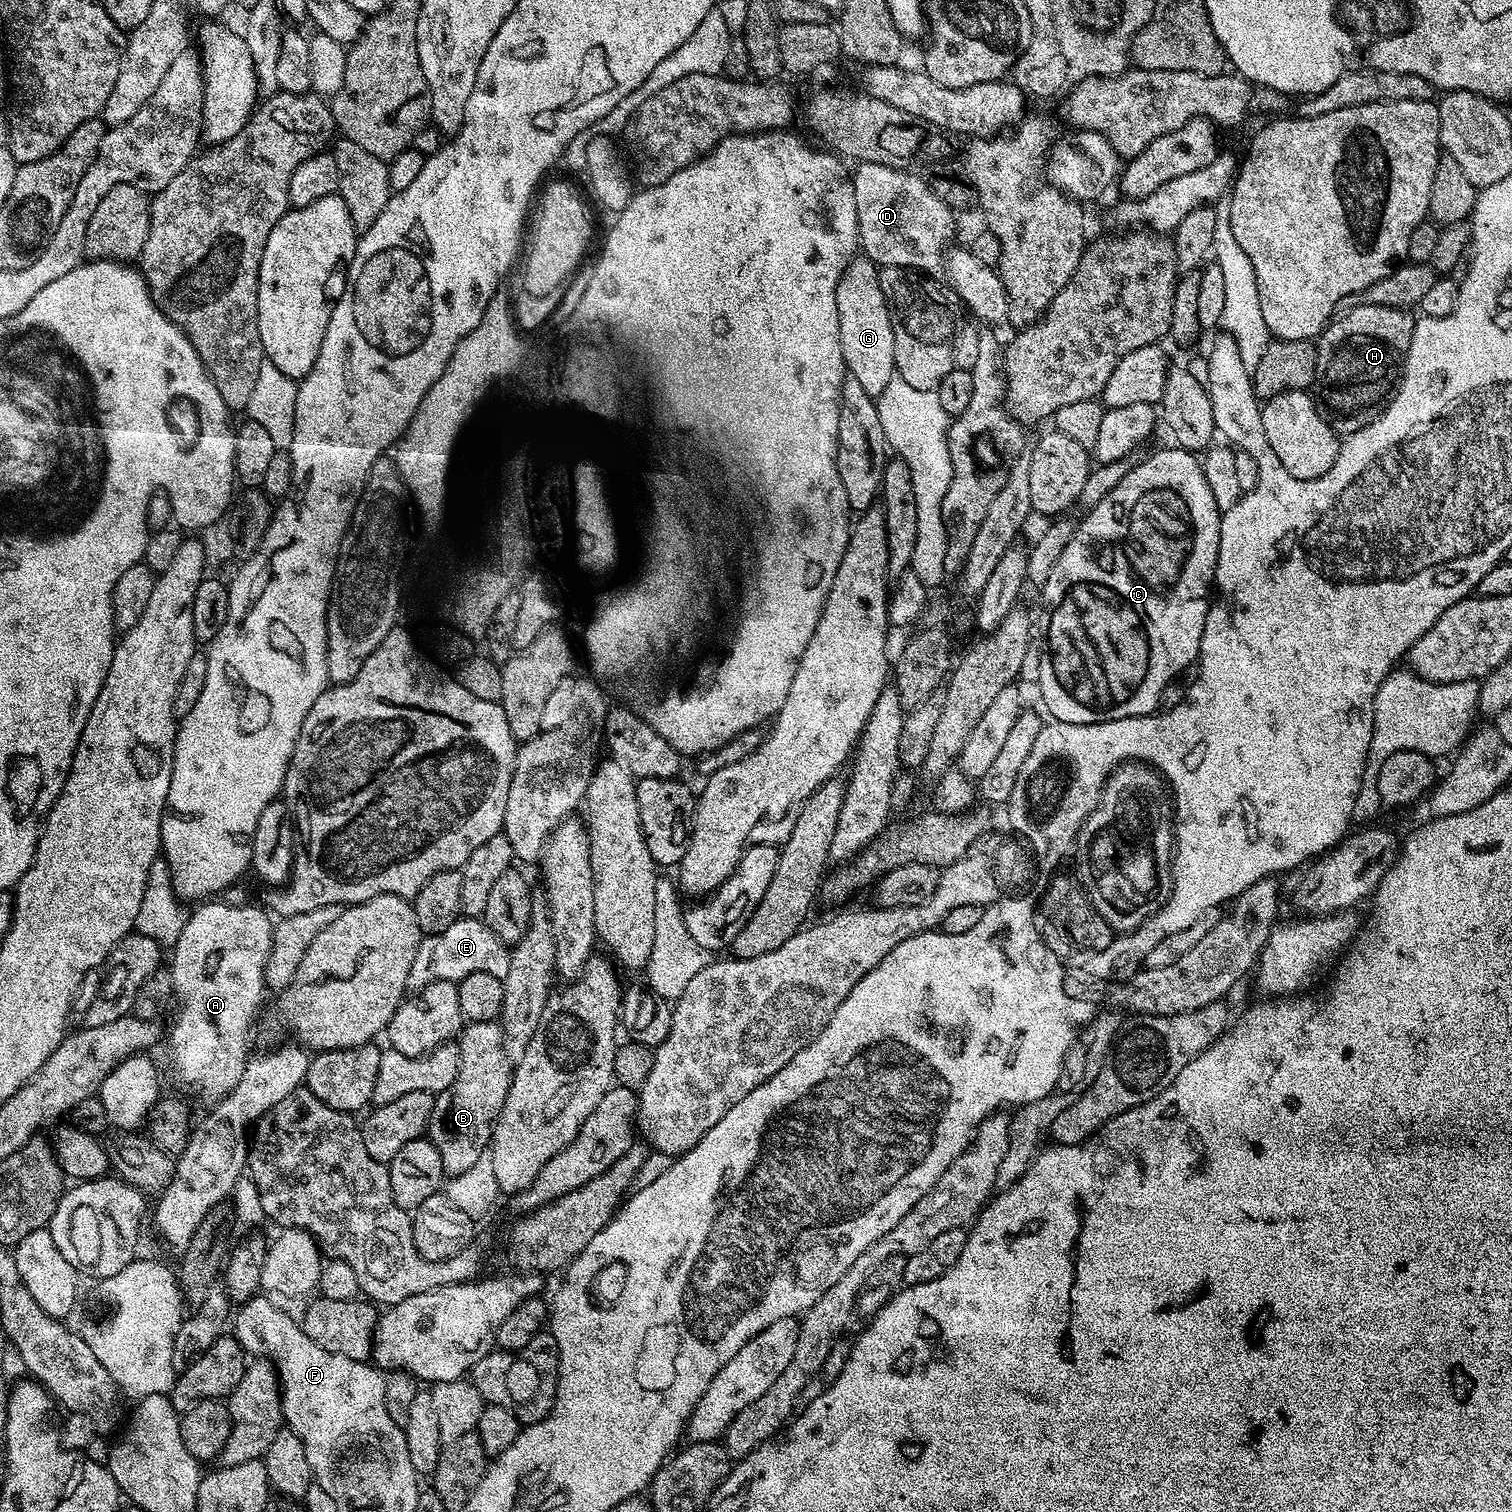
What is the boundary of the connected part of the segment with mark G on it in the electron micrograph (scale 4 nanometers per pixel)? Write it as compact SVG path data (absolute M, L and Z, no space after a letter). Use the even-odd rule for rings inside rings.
M863 254L853 256L836 284L836 301L844 367L850 373L851 379L866 390L866 394L879 398L886 386L890 386L897 370L894 358L894 326L886 294L882 294L880 268L873 260Z

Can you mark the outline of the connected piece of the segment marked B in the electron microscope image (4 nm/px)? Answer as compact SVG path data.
M495 1020L490 1022L465 1023L459 1037L460 1065L458 1066L458 1078L450 1082L446 1090L435 1093L436 1105L430 1114L430 1122L426 1133L427 1139L442 1154L442 1166L449 1177L458 1174L466 1174L478 1158L486 1154L486 1149L492 1142L492 1126L495 1124L502 1106L506 1102L506 1094L512 1085L514 1071L513 1061L508 1059L504 1049L504 1029Z

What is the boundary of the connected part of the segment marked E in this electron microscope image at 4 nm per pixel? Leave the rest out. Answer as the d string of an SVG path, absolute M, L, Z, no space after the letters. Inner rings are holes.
M461 918L454 922L454 926L442 930L442 934L421 939L418 954L414 954L414 962L410 966L408 987L419 990L443 980L459 982L470 974L494 974L494 978L504 980L506 970L510 970L511 957L509 945L499 940L483 919Z

